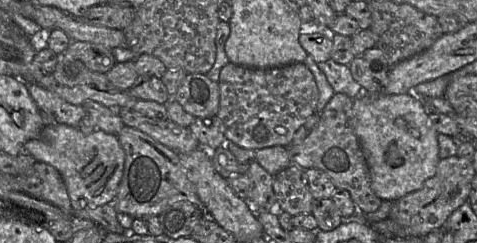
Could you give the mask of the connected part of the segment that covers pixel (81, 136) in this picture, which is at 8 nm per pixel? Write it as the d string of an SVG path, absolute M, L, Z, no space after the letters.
M65 124L45 126L38 138L31 139L24 145L26 153L38 162L50 164L61 174L71 200L73 211L93 209L108 203L113 203L123 175L125 152L117 136L97 129L91 134L82 133L77 127Z

